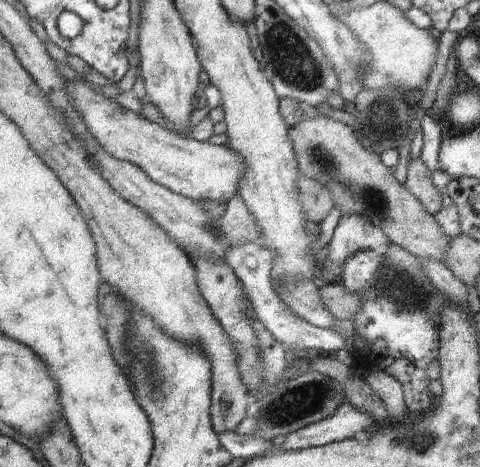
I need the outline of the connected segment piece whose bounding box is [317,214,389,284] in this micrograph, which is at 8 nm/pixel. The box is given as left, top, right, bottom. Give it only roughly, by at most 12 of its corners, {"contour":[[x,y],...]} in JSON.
{"contour":[[341,216],[317,284],[341,284],[357,250],[385,256],[389,240],[365,216]]}

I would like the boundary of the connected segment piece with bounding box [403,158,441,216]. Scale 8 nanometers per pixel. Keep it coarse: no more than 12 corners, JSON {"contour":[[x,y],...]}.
{"contour":[[409,162],[403,186],[431,216],[441,210],[441,192],[431,184],[431,168]]}

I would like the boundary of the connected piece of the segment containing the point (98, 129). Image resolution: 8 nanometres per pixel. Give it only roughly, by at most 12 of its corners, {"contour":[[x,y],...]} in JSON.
{"contour":[[83,80],[65,92],[85,130],[155,184],[223,206],[235,150],[173,134]]}

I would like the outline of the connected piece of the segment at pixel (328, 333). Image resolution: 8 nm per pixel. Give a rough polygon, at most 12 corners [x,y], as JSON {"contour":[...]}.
{"contour":[[259,244],[225,252],[255,318],[285,348],[333,356],[345,340],[295,316]]}

